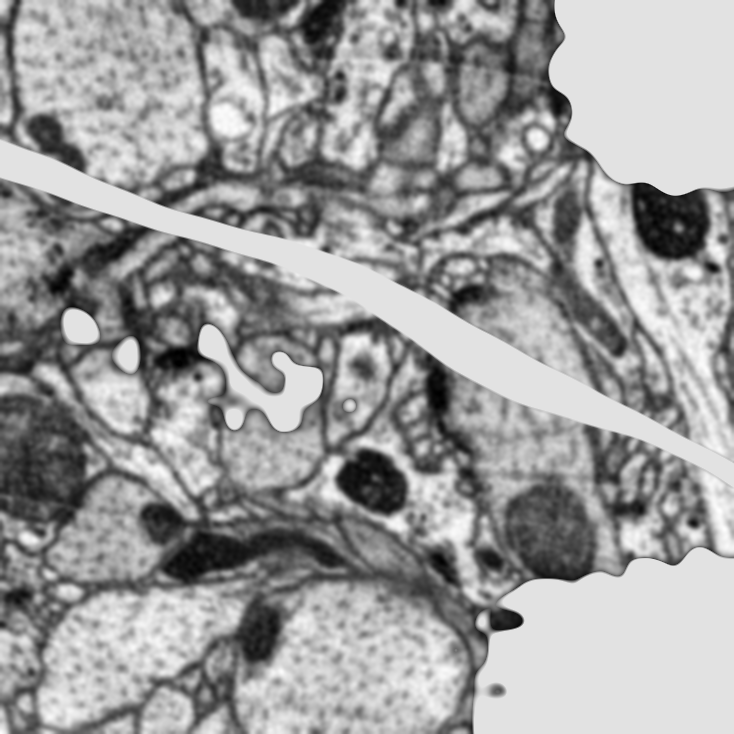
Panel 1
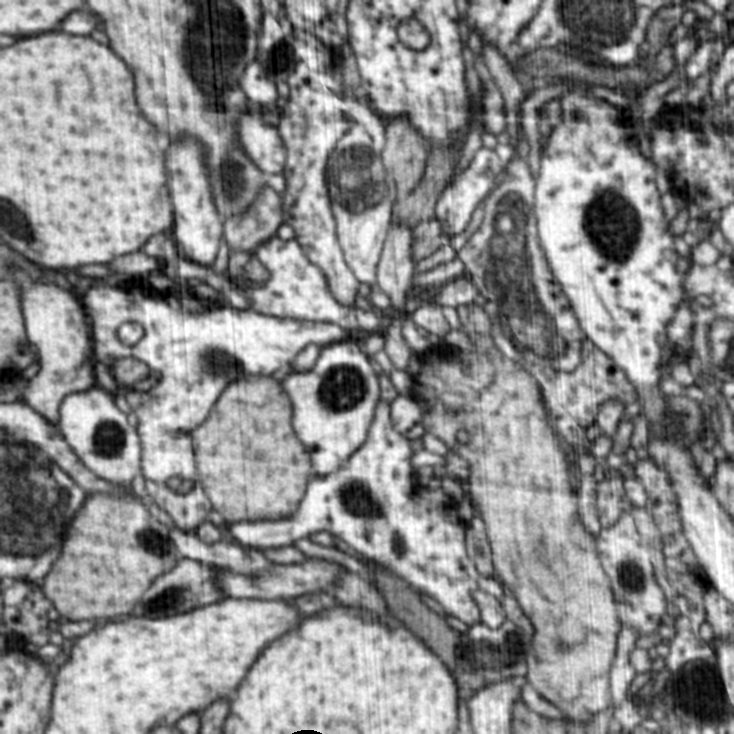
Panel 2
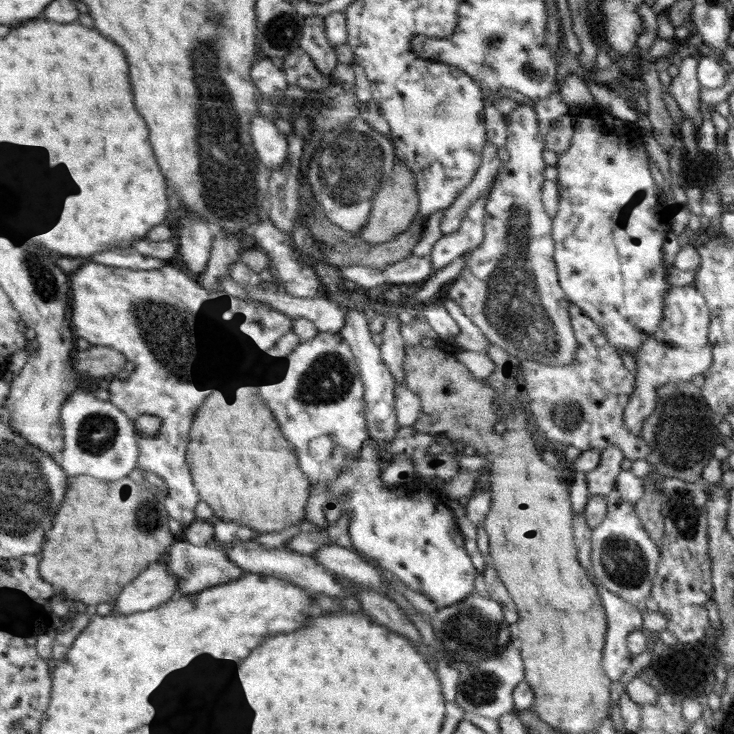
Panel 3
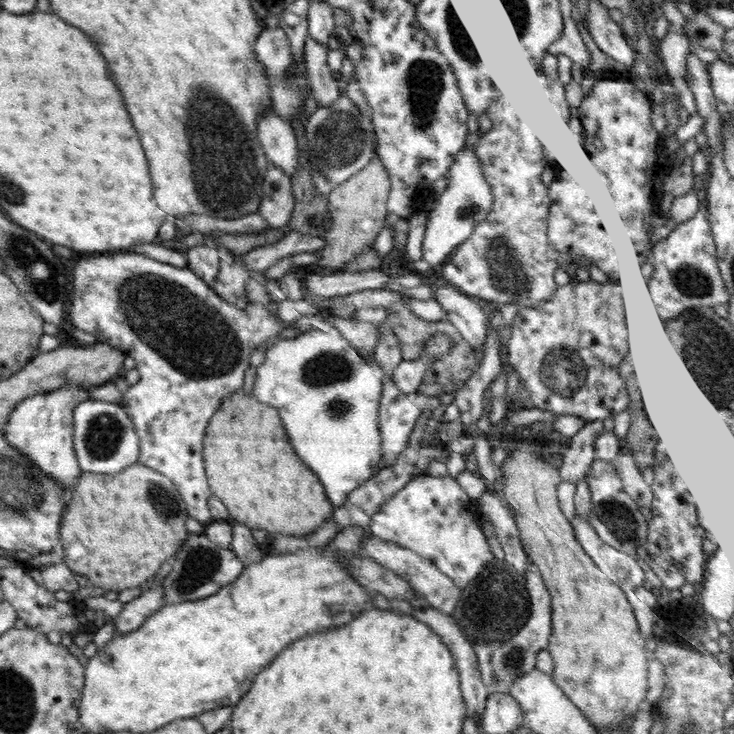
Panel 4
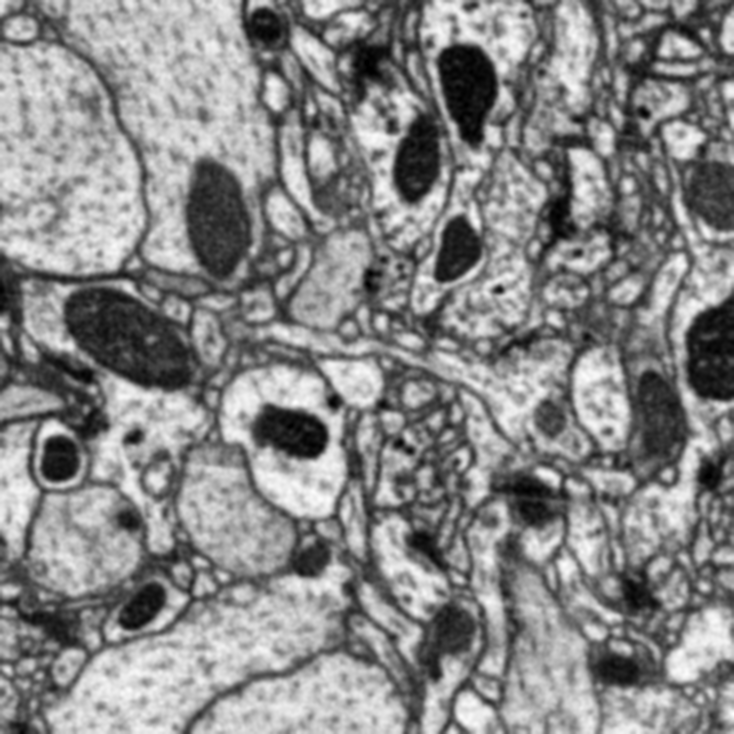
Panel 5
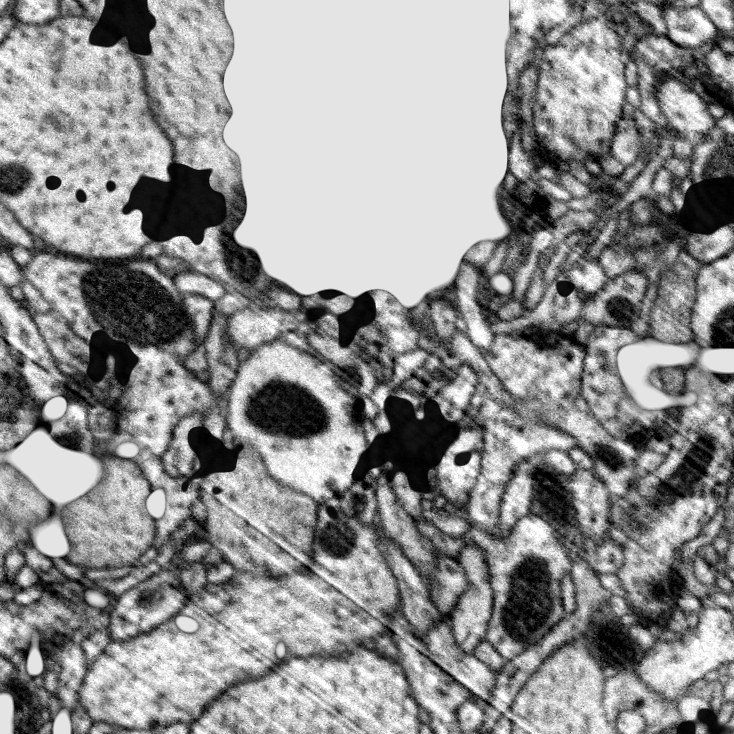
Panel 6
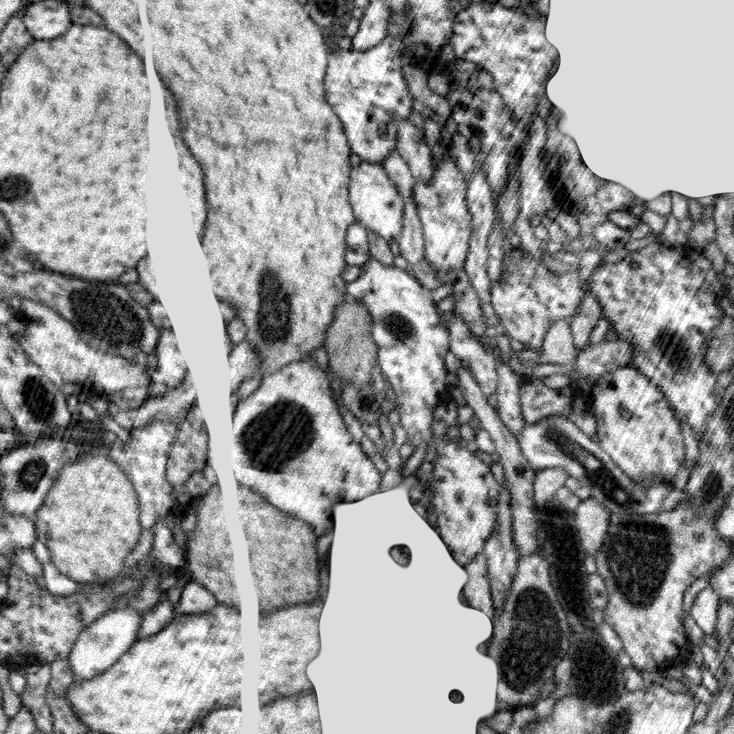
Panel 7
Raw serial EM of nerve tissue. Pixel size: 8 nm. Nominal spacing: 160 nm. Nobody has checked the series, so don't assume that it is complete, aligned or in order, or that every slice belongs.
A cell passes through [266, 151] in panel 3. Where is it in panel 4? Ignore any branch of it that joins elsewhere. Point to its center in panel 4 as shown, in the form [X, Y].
[279, 139]

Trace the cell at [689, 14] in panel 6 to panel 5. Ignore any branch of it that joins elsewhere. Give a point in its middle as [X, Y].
[673, 45]

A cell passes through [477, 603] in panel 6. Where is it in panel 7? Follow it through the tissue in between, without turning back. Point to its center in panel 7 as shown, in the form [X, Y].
[474, 580]

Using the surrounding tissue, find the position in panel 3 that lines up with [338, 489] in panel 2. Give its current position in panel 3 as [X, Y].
[331, 478]

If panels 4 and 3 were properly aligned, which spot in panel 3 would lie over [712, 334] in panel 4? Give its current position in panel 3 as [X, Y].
[686, 394]

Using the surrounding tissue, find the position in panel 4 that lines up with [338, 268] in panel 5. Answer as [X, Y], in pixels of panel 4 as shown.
[347, 223]

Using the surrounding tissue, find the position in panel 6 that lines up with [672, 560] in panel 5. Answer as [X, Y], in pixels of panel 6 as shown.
[690, 548]

